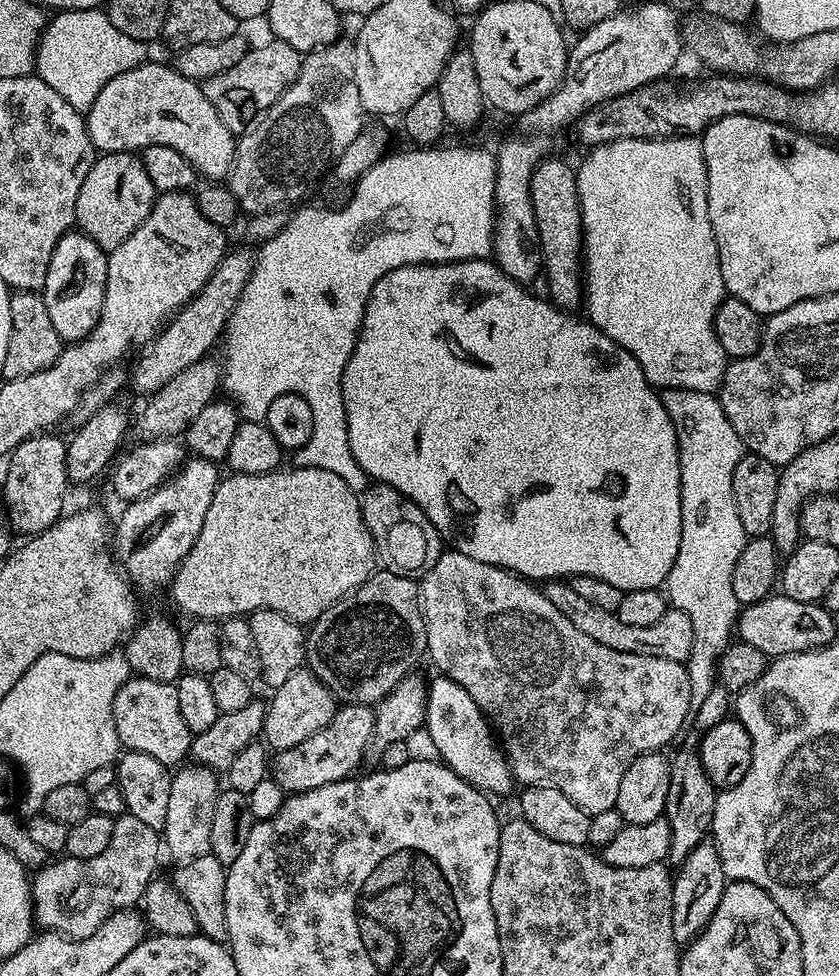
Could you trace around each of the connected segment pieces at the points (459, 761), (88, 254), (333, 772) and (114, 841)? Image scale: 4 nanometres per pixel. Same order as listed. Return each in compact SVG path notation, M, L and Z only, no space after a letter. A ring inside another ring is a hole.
M436 674L433 677L428 684L424 727L428 729L430 738L434 738L434 746L438 746L439 759L450 770L454 770L454 774L458 774L467 784L472 784L481 792L493 797L506 795L514 788L512 771L487 716L478 702L474 702L474 698L470 698L470 694L466 694L466 690L458 686L458 682L454 682L449 676Z
M79 230L58 238L58 246L54 246L54 254L50 254L50 270L46 270L42 295L50 322L54 322L54 330L58 330L61 341L84 340L92 333L102 314L107 273L108 253L98 246L98 242L94 242L94 238Z
M346 704L337 707L334 718L322 726L306 742L298 742L298 746L290 746L286 750L276 752L270 764L270 776L285 792L305 792L318 786L326 786L330 782L347 780L352 772L364 760L364 752L369 751L374 734L375 711L366 704Z
M127 814L115 817L110 846L98 858L79 860L65 855L45 864L31 877L35 923L73 940L85 940L106 918L143 901L146 886L157 875L160 852L162 856L162 836L157 829Z

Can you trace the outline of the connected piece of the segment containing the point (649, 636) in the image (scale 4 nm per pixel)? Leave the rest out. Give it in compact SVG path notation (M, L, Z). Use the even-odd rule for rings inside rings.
M563 579L547 581L543 585L542 591L546 594L546 598L550 598L550 602L554 602L554 606L558 606L558 610L562 610L562 614L566 614L566 618L570 618L570 622L574 622L574 626L578 626L578 630L582 630L582 634L594 638L594 642L602 642L602 646L610 646L610 650L622 650L626 654L642 654L643 656L670 658L684 662L687 661L690 650L694 646L694 626L690 622L690 618L677 608L669 607L668 612L662 614L662 618L658 618L658 622L654 622L654 626L626 626L626 622L620 621L614 612L601 610L599 606L594 606L594 602L586 602L586 598L574 594L571 583L565 582Z

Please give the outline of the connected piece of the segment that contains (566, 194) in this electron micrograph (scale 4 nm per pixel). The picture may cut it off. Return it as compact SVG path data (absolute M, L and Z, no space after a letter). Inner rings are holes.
M545 158L530 180L530 198L538 230L538 247L542 272L548 275L548 292L553 304L561 310L576 310L584 298L584 227L576 185L576 168L564 160Z

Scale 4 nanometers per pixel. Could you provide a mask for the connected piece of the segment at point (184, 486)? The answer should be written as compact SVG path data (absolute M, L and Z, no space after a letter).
M185 459L182 467L160 487L123 505L124 513L114 524L114 555L137 589L167 589L171 585L184 555L192 549L202 530L202 522L206 522L206 510L210 510L214 490L222 479L216 468L210 460Z

